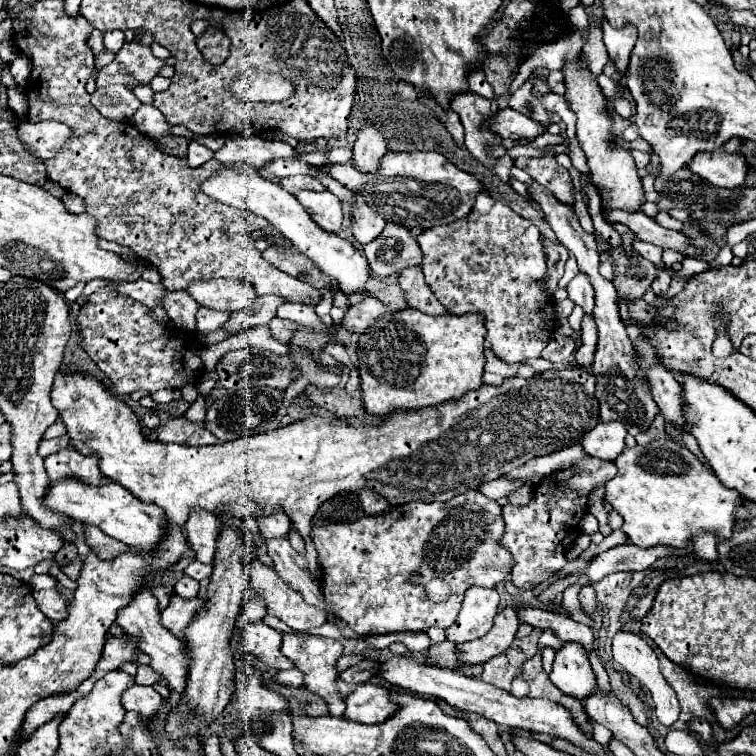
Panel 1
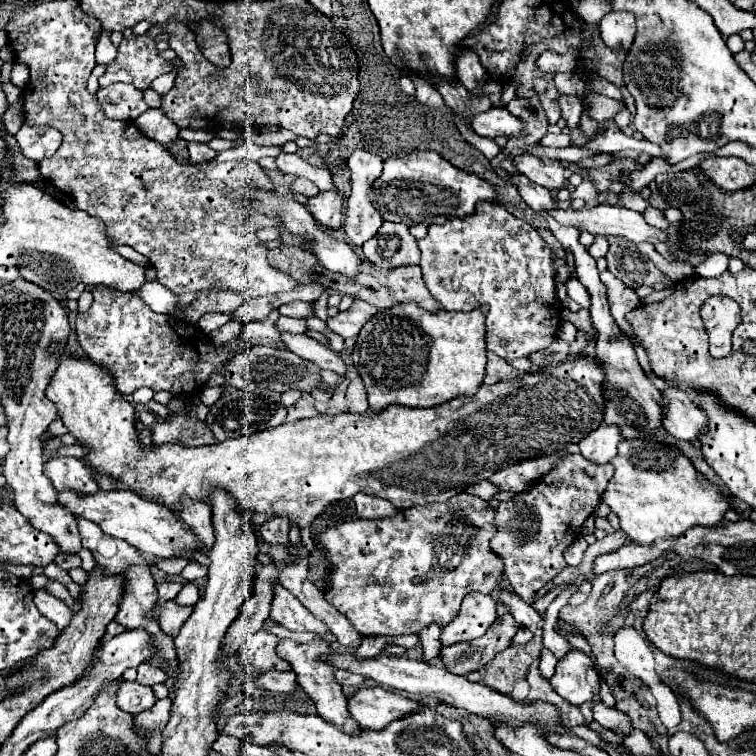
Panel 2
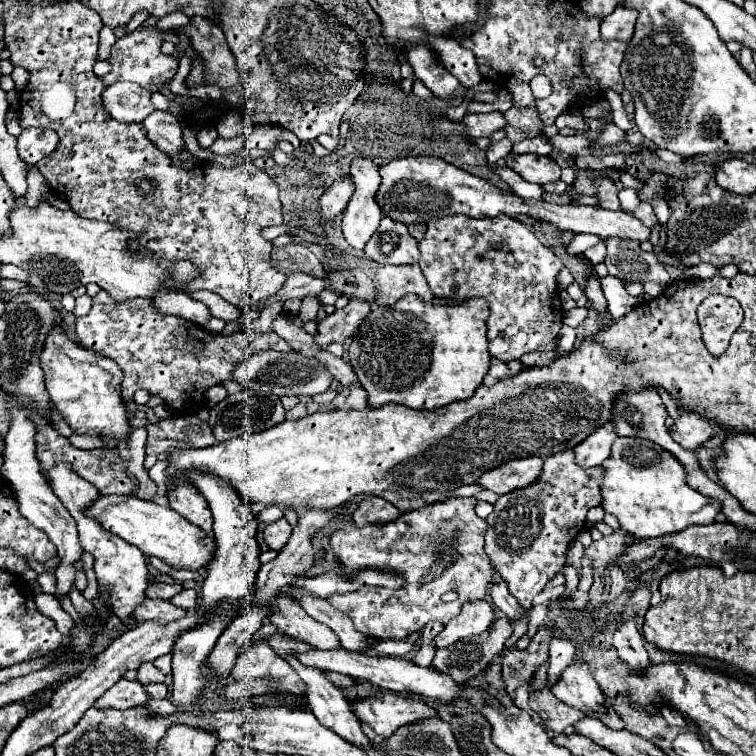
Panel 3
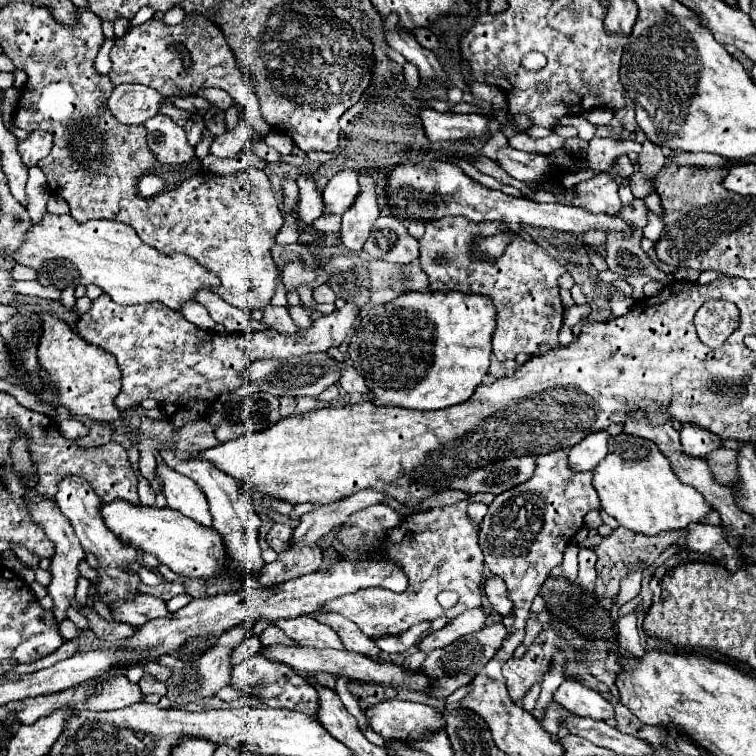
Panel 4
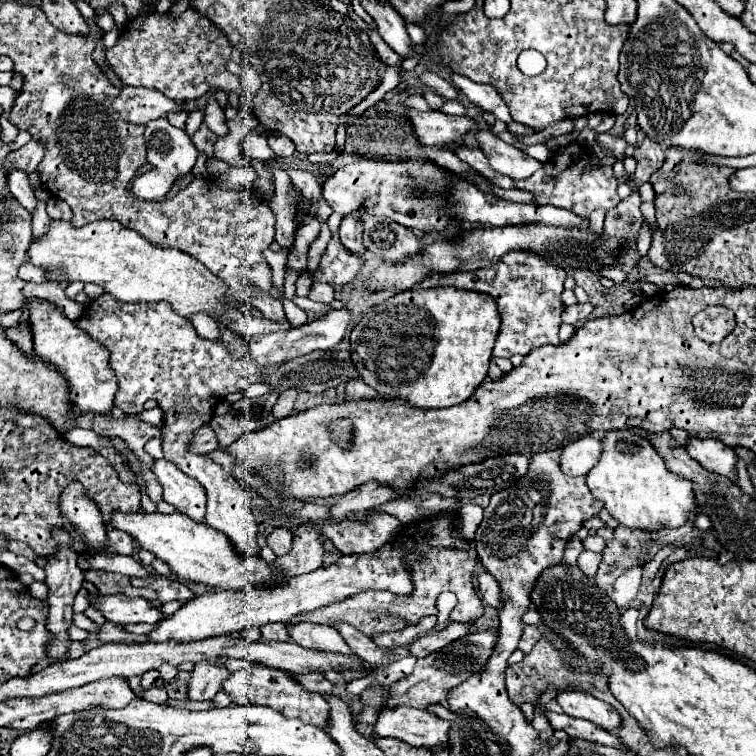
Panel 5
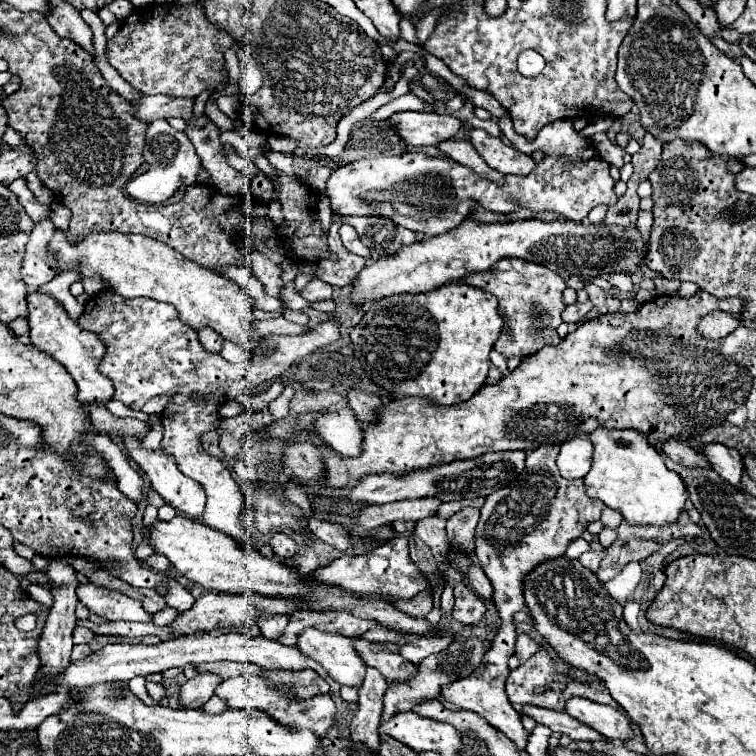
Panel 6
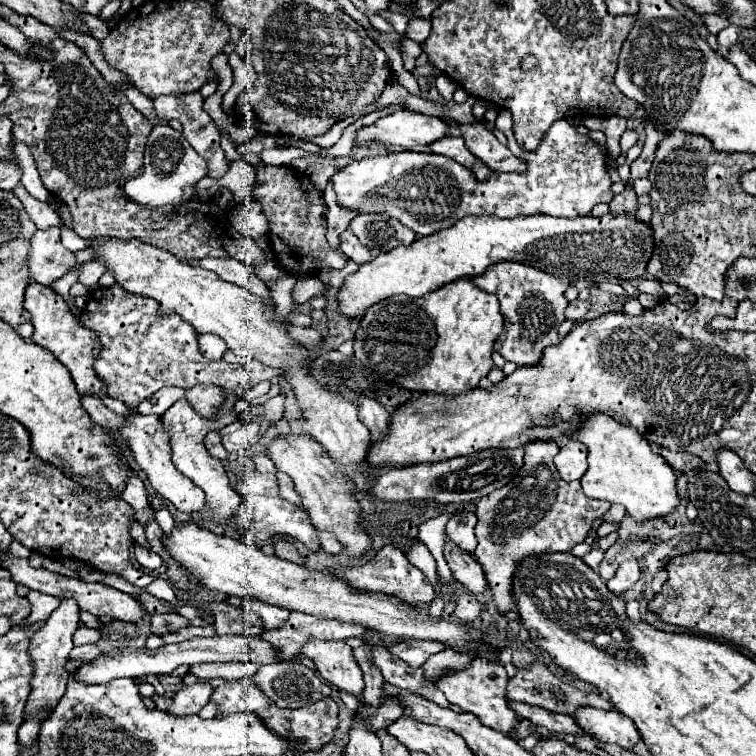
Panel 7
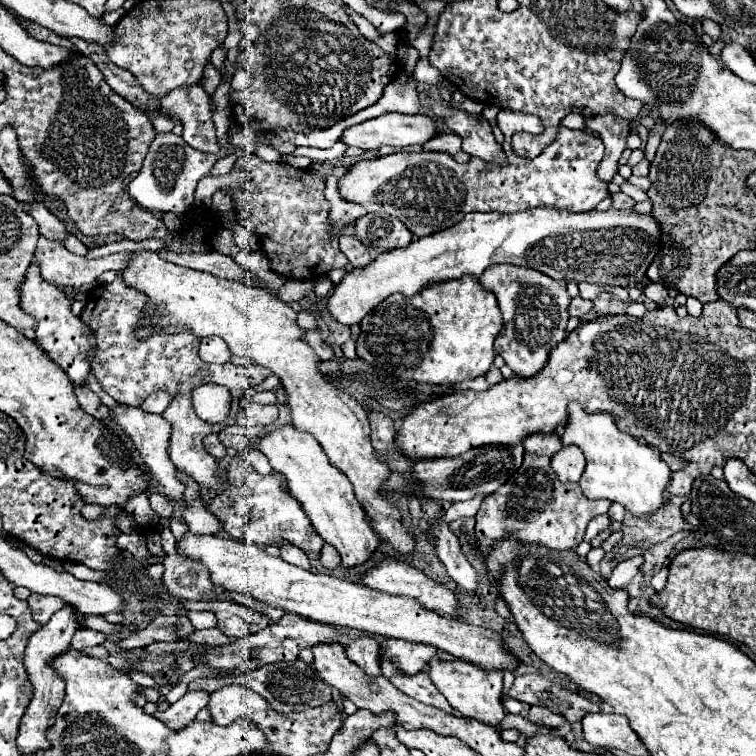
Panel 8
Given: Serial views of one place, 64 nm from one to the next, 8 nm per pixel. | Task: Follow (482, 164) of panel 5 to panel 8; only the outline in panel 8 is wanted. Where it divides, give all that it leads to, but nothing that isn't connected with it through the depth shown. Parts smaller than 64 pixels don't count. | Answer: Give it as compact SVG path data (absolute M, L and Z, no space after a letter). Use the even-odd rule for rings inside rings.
M438 132L426 146L424 150L432 150L432 152L446 152L450 154L456 162L468 162L470 156L462 150L462 142L458 134L446 134L446 132Z

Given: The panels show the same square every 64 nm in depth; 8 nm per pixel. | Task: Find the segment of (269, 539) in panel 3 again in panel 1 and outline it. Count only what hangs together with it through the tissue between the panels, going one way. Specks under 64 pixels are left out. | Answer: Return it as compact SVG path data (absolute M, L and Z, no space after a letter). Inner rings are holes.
M278 508L272 514L264 514L264 516L256 516L258 518L258 526L264 538L272 538L272 536L286 536L292 528L290 518Z

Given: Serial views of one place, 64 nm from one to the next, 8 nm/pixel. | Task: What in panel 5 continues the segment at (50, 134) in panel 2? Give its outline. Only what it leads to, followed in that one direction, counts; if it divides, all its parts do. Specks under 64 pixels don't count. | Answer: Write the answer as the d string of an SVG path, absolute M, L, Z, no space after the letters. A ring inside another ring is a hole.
M30 140L28 144L24 144L22 148L14 150L6 158L4 168L8 170L8 164L16 164L16 168L24 168L26 172L34 172L42 158L44 158L44 144L40 140Z

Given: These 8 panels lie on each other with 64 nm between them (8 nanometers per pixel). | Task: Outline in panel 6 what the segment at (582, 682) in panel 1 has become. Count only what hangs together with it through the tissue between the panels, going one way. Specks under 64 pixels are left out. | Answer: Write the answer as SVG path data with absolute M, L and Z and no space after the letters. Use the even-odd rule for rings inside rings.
M574 696L566 700L566 712L572 718L588 724L590 728L600 730L600 734L608 736L610 740L628 740L632 736L630 718L624 716L620 710L614 710L612 706Z

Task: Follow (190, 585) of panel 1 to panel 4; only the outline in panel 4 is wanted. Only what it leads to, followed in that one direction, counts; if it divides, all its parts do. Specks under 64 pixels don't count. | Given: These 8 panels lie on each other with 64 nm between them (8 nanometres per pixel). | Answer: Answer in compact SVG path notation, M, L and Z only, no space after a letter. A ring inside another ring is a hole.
M184 592L184 594L178 594L178 596L174 596L172 600L168 600L168 610L172 610L172 612L178 612L180 608L184 608L186 604L190 604L192 602L192 596L188 594L188 592Z

